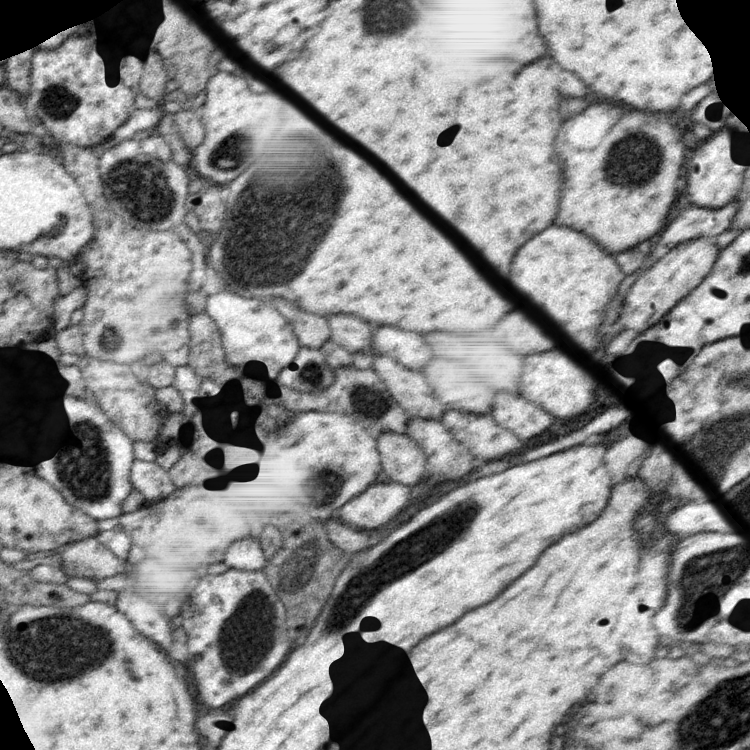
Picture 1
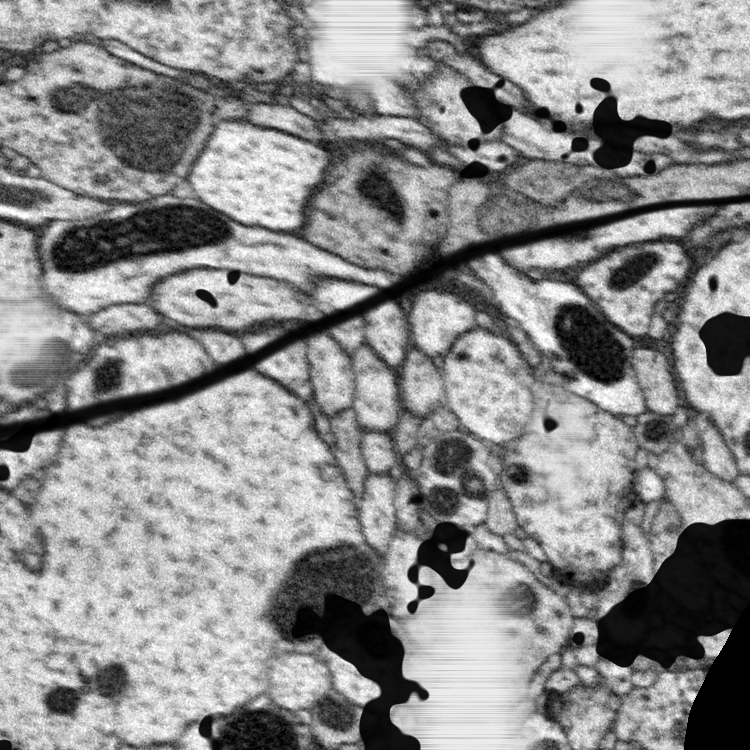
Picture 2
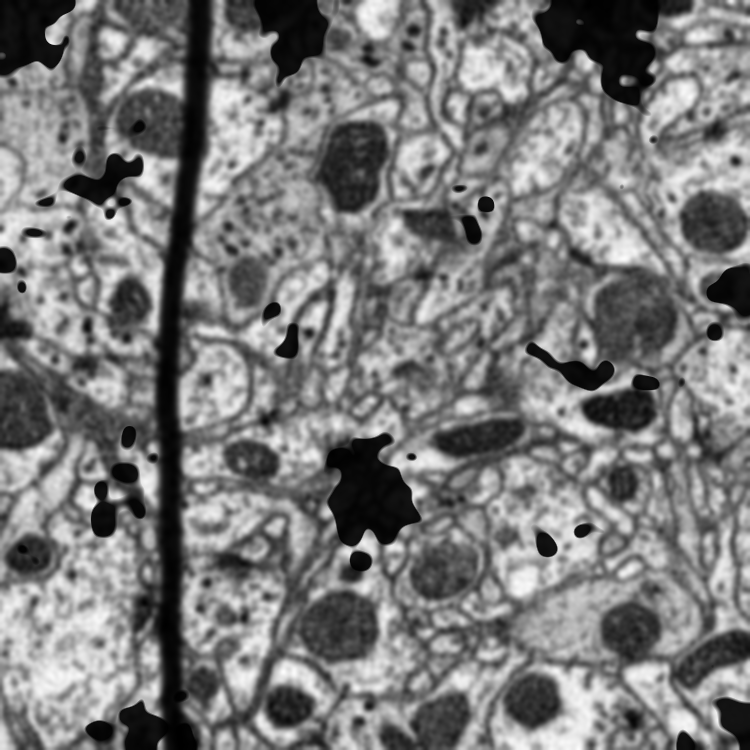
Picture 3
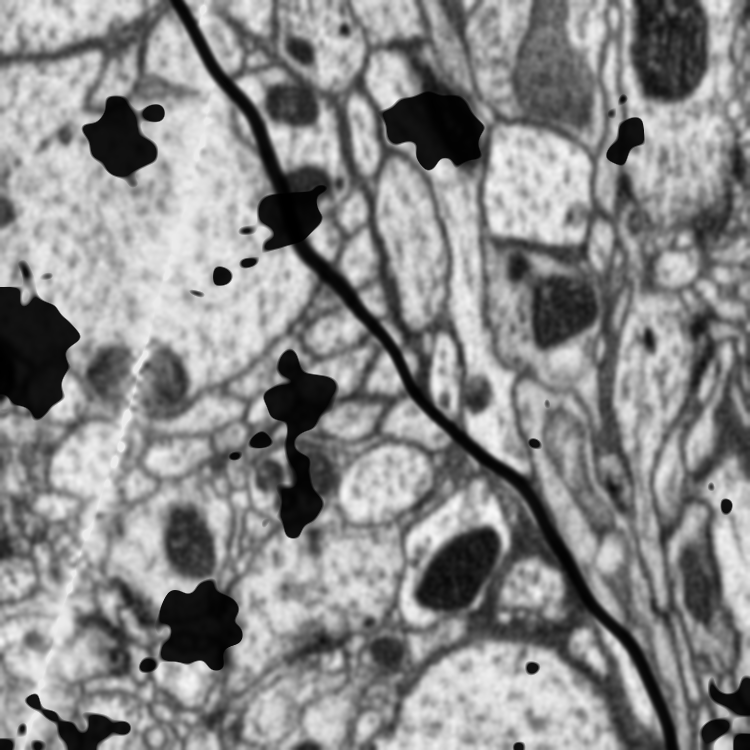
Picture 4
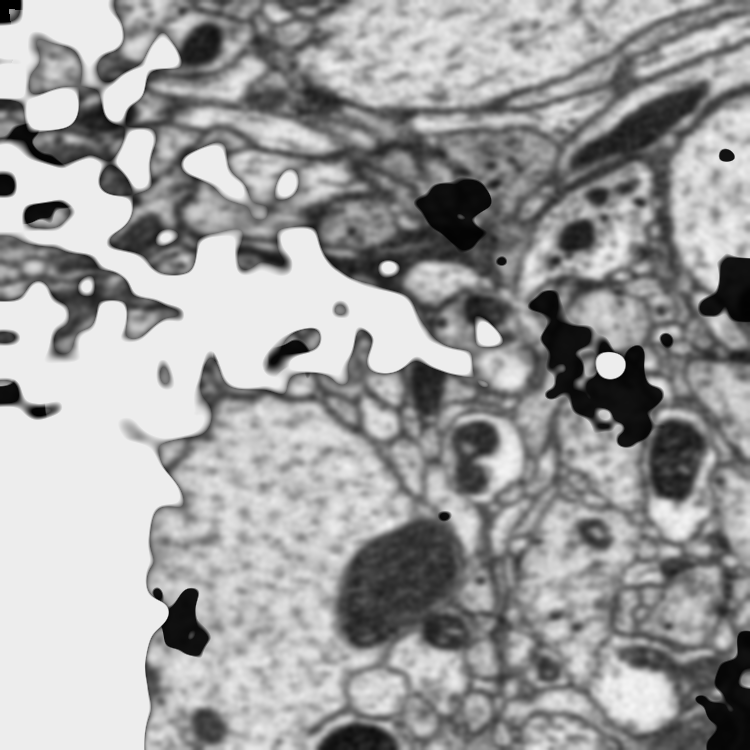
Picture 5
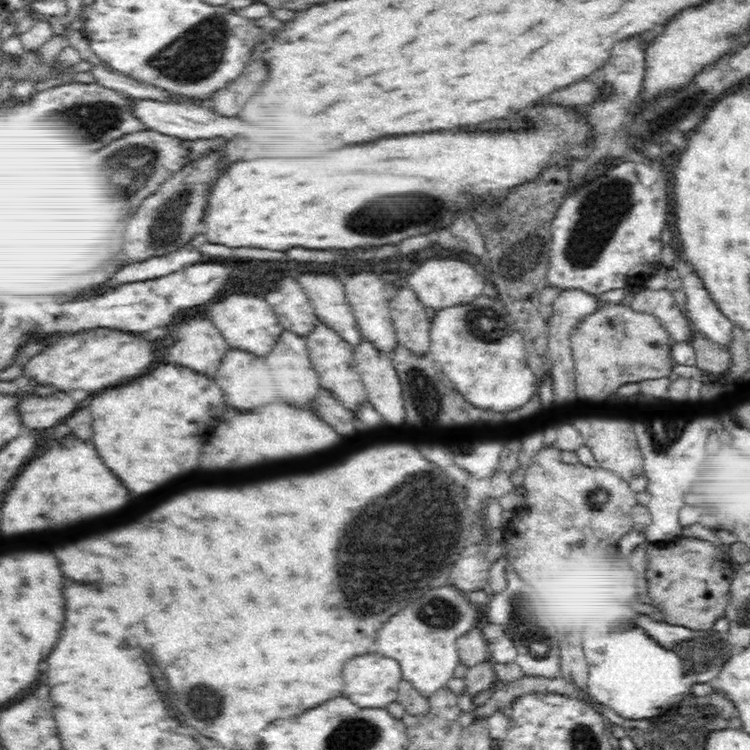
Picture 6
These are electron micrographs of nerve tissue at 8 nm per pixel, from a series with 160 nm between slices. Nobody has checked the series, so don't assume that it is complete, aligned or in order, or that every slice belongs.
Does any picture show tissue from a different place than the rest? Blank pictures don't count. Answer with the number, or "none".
3

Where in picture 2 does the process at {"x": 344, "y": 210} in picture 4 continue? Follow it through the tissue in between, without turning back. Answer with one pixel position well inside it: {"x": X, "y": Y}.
{"x": 223, "y": 349}

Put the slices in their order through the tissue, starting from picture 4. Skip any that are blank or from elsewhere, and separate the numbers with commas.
4, 2, 5, 6, 1

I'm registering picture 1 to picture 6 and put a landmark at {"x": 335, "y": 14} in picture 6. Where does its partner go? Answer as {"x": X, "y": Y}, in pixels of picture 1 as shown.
{"x": 575, "y": 683}

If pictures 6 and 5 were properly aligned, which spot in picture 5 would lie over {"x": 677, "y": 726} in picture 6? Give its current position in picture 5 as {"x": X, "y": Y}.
{"x": 679, "y": 736}

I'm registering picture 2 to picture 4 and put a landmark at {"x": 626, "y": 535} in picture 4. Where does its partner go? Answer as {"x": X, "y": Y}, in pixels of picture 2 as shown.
{"x": 604, "y": 179}

